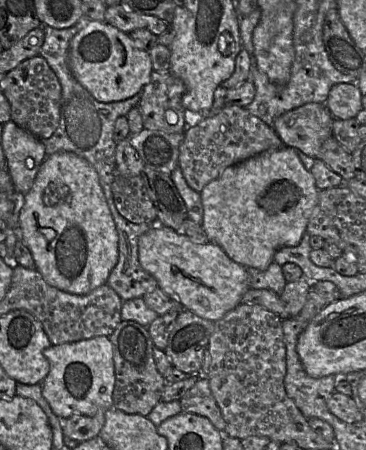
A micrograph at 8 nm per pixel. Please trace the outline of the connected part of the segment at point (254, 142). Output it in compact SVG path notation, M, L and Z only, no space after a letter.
M224 107L219 113L206 115L198 124L187 127L179 146L178 165L187 184L197 192L217 179L229 166L284 144L273 127L267 125L246 108Z

